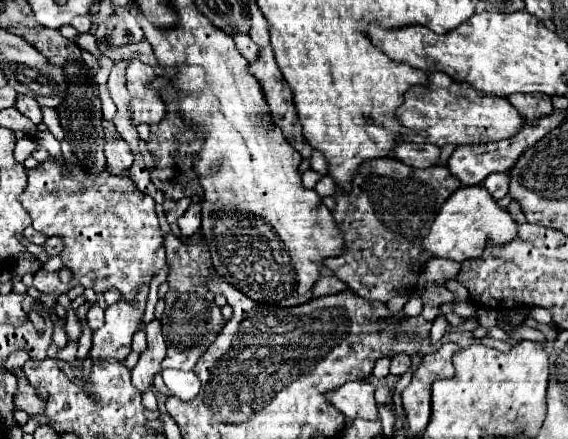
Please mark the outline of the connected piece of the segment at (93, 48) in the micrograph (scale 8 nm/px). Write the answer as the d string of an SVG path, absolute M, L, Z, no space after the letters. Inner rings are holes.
M83 33L83 35L77 35L77 39L75 39L75 43L81 47L81 49L87 49L87 51L91 51L95 57L101 57L101 51L99 51L99 47L97 47L97 43L95 43L95 37L91 35L91 33Z

